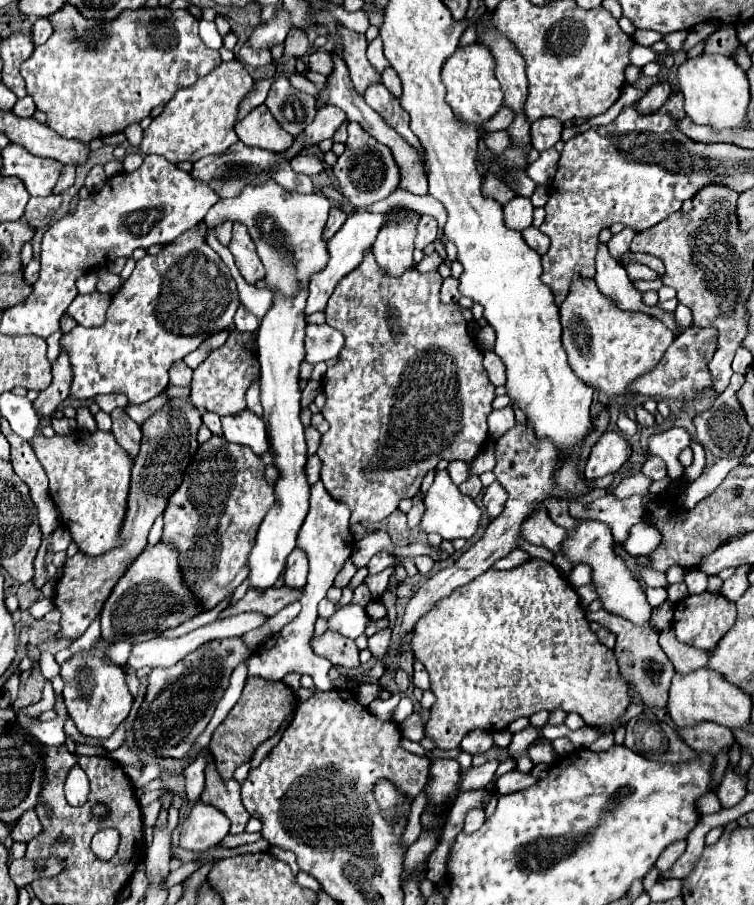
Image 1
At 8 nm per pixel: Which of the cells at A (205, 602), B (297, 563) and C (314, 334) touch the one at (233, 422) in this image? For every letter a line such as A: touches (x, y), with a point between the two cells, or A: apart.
A: touches (226, 439)
B: apart
C: apart

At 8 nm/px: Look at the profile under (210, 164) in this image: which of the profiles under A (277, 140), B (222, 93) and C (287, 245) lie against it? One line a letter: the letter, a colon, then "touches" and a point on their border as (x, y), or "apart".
A: touches (260, 148)
B: touches (218, 153)
C: touches (244, 187)

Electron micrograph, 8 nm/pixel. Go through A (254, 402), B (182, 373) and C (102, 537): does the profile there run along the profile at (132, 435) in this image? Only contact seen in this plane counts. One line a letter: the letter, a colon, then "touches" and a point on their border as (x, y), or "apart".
A: apart
B: apart
C: touches (120, 445)

